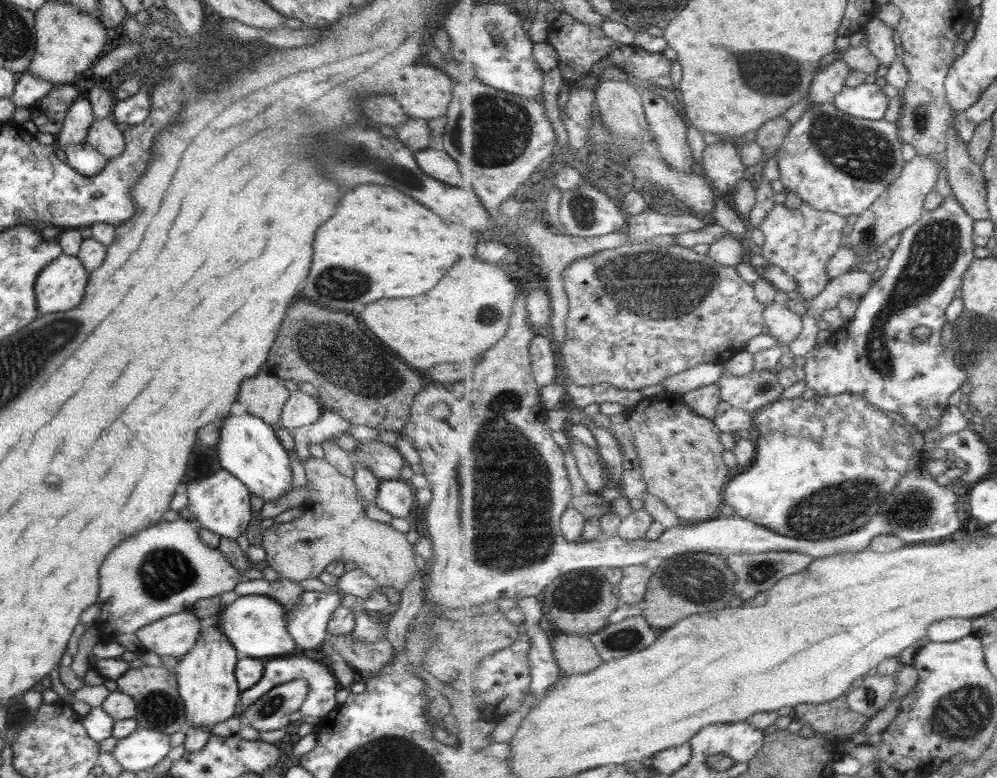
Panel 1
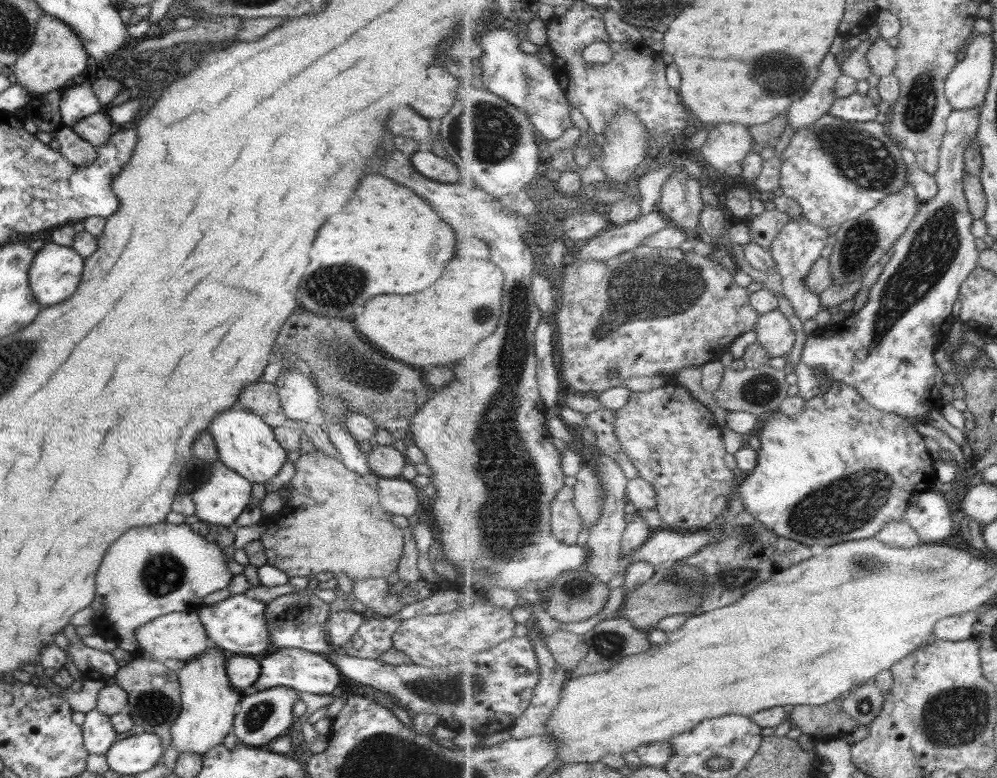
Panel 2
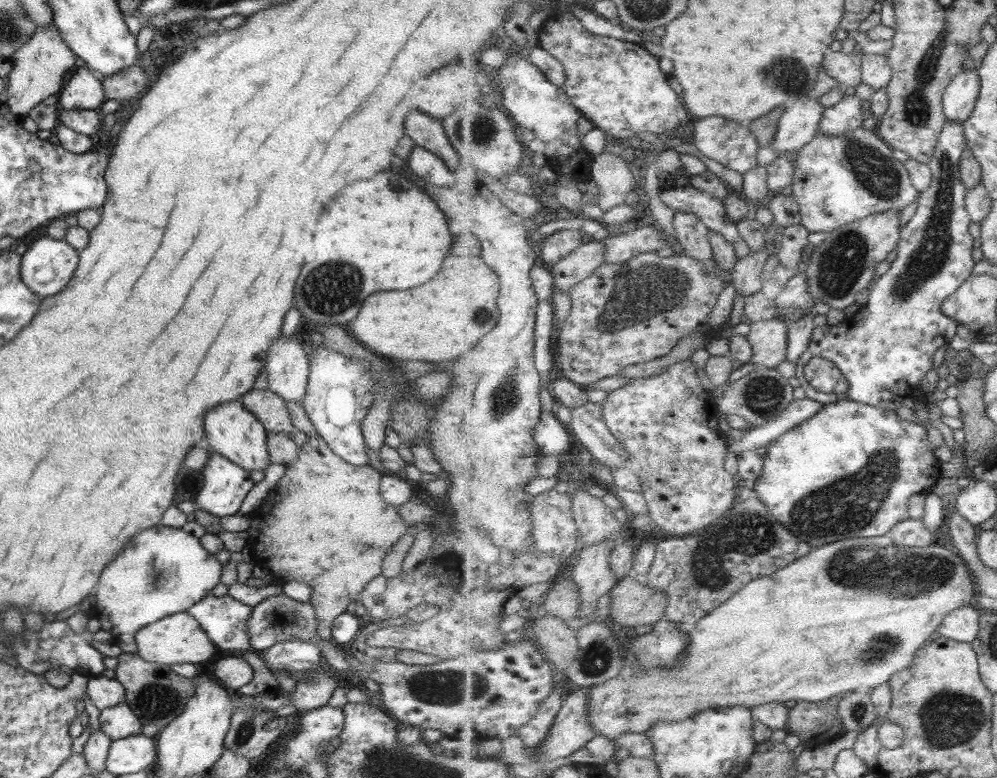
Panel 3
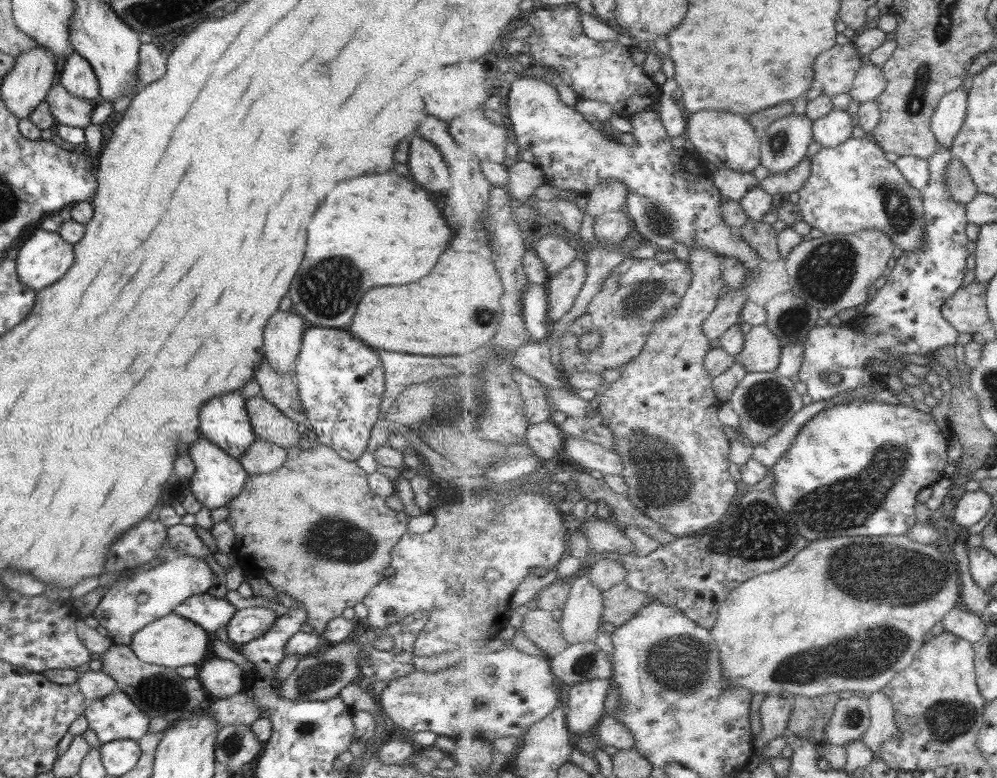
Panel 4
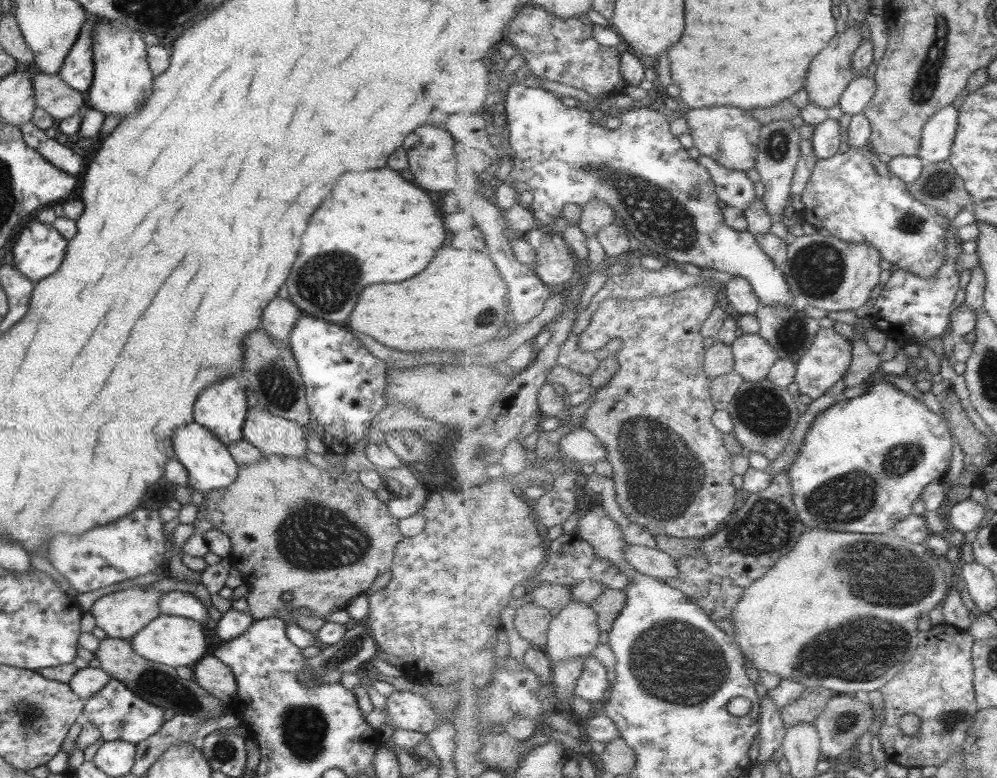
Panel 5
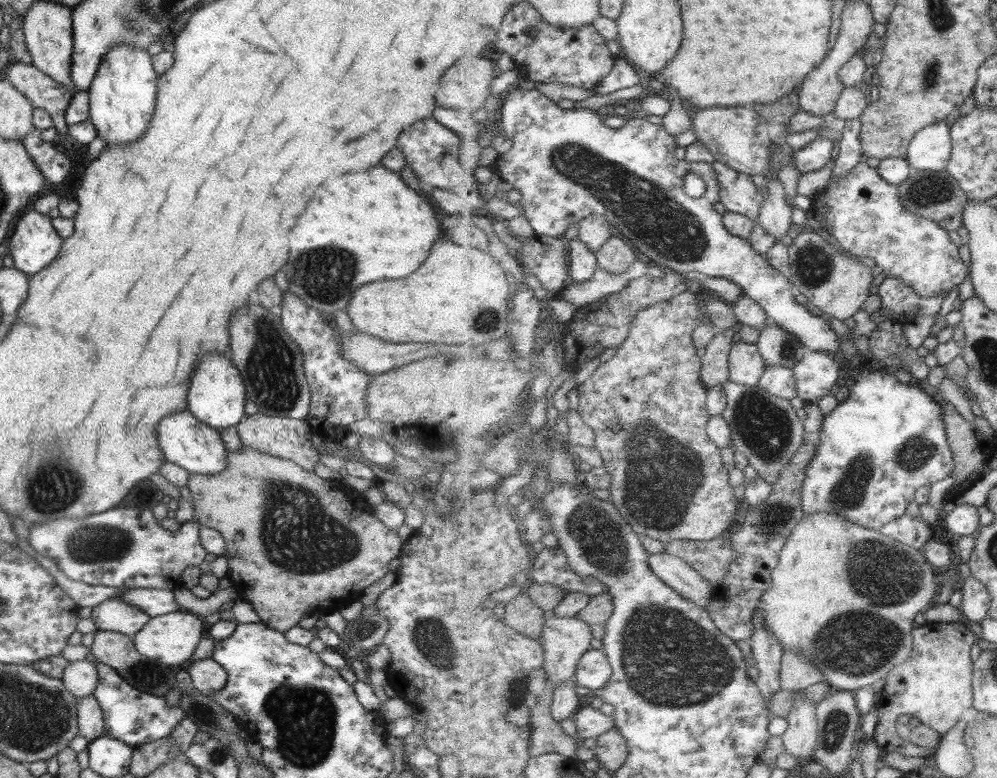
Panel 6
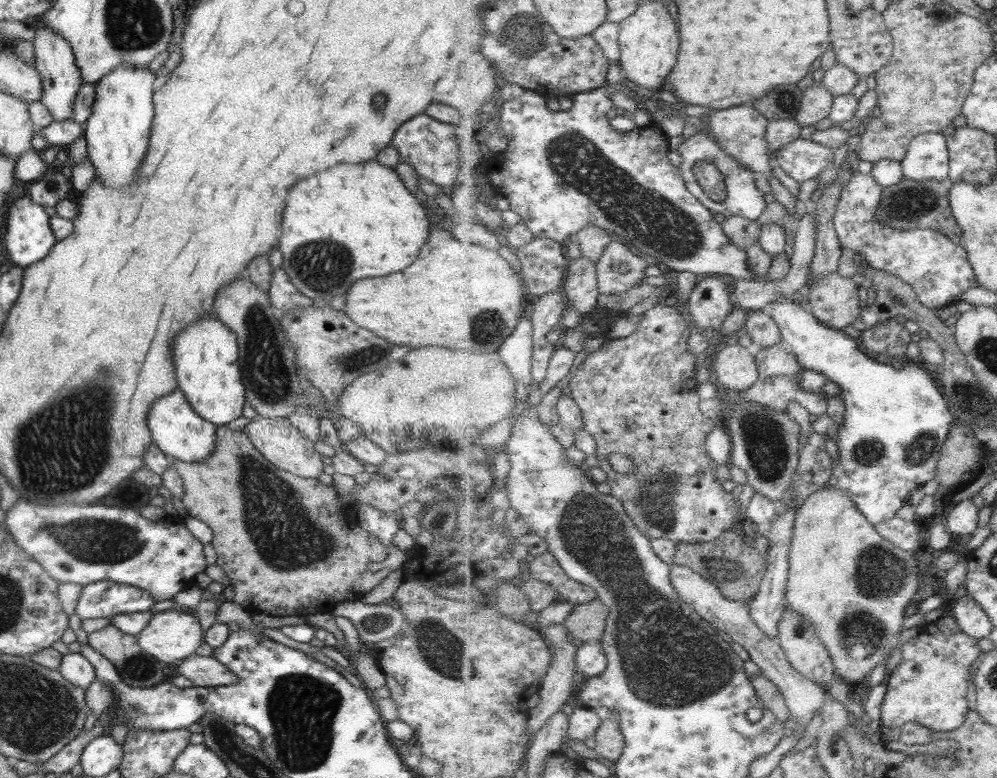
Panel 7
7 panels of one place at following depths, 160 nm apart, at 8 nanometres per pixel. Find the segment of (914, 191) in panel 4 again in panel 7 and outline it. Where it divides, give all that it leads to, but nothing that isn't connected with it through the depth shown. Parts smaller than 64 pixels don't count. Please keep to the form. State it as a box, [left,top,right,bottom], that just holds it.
[833,168,979,309]

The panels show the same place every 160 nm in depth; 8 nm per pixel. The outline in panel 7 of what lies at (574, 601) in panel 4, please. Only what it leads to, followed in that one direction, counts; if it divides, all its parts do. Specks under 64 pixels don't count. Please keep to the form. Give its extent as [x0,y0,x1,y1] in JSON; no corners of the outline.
[527,624,578,737]

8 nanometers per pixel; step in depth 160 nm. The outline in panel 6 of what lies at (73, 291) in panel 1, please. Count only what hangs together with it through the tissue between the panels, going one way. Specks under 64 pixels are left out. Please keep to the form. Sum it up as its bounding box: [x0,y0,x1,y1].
[6,207,62,277]

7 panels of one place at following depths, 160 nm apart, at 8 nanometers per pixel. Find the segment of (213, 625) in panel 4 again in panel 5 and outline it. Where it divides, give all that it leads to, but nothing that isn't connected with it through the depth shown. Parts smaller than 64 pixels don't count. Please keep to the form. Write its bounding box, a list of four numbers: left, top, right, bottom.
[157,591,208,624]

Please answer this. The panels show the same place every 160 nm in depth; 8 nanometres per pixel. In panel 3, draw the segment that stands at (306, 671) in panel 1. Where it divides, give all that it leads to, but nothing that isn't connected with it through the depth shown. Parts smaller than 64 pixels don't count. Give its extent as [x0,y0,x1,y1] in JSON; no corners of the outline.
[257,639,322,677]

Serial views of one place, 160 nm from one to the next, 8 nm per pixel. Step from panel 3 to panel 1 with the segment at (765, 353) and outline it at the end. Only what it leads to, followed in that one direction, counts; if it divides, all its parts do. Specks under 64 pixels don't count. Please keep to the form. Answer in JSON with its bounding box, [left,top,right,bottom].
[764,299,804,349]

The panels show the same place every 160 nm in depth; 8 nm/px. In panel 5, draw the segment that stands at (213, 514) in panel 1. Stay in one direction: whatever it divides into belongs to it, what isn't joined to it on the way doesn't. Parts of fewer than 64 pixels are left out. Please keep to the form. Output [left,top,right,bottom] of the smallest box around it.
[172,421,238,494]

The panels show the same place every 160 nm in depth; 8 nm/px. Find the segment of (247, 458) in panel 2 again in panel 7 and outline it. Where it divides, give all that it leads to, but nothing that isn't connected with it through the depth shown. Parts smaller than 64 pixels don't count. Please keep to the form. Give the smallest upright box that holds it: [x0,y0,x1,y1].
[170,312,245,425]

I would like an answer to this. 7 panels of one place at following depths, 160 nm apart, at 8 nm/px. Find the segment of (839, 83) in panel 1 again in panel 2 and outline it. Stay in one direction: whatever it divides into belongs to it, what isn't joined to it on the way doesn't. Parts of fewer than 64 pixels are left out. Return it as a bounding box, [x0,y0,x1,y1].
[787,52,843,132]

